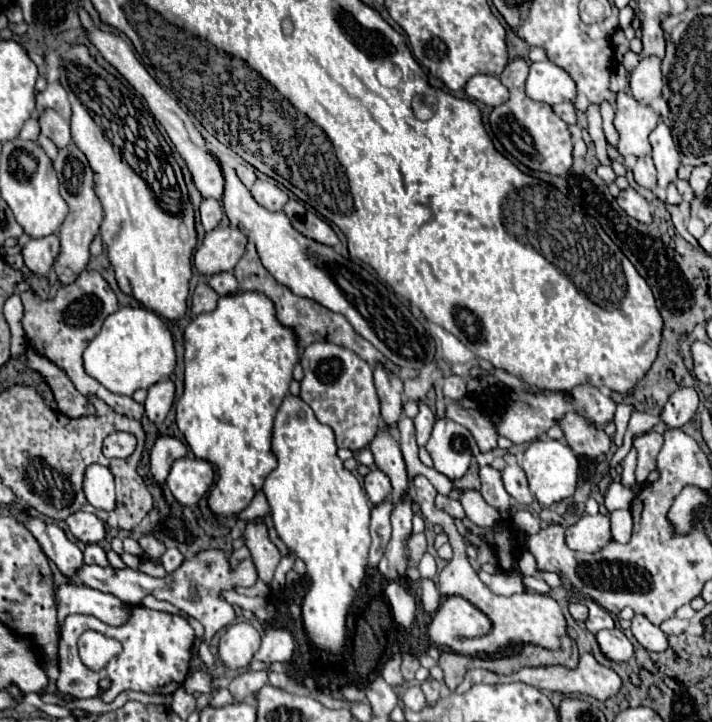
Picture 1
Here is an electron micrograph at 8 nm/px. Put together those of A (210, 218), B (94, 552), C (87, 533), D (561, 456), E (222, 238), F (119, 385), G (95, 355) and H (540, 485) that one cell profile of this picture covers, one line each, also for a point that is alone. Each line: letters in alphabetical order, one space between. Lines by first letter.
A
B
C
D H
E
F G

